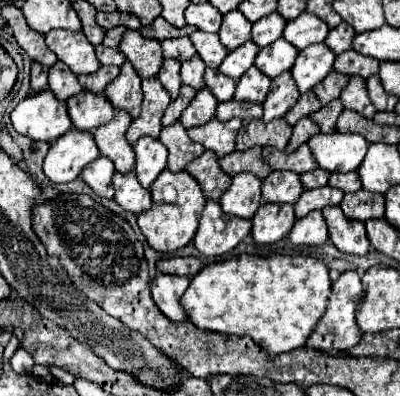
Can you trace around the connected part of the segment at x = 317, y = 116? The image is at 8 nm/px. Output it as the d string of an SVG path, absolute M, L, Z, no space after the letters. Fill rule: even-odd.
M334 100L328 106L320 108L318 112L310 114L310 120L320 126L320 132L322 134L332 134L336 130L336 120L338 120L338 116L340 116L342 110L344 110L342 108L342 102L340 100Z

